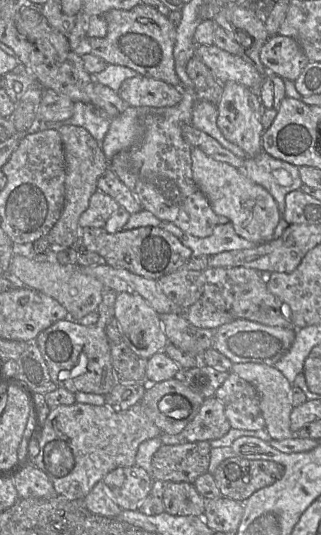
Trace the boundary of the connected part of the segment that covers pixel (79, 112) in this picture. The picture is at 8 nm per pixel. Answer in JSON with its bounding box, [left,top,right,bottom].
[25,101,110,145]

